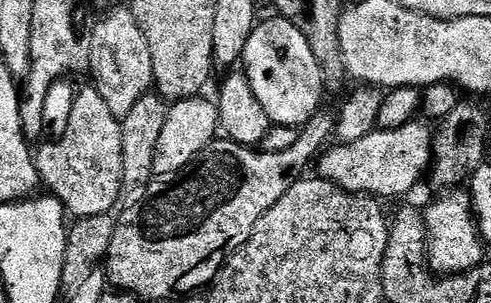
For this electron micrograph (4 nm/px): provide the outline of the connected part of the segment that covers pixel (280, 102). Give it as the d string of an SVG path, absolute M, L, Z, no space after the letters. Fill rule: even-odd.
M263 18L255 26L252 37L248 37L241 66L271 124L301 128L323 106L322 70L316 57L312 57L312 49L308 49L308 41L304 41L304 33L287 19L273 18Z

